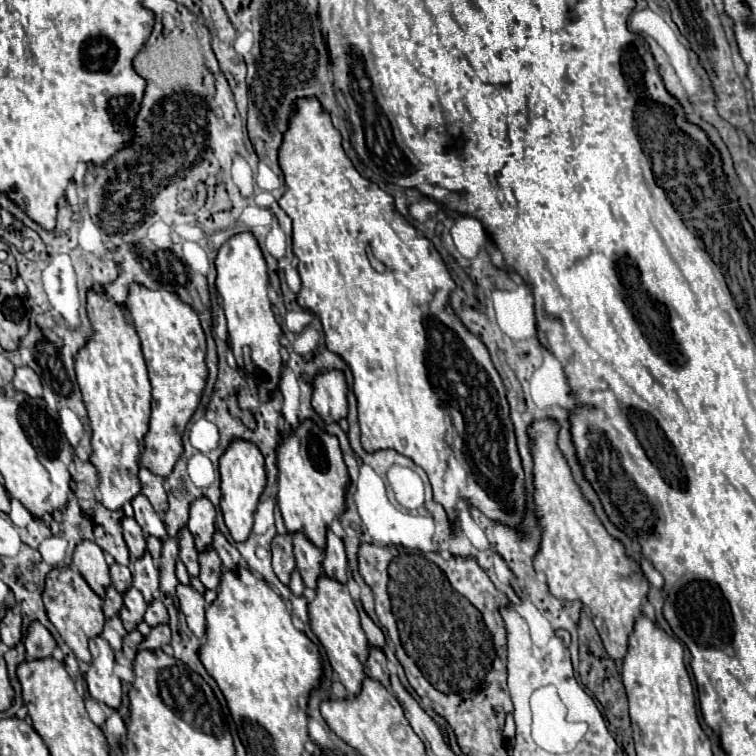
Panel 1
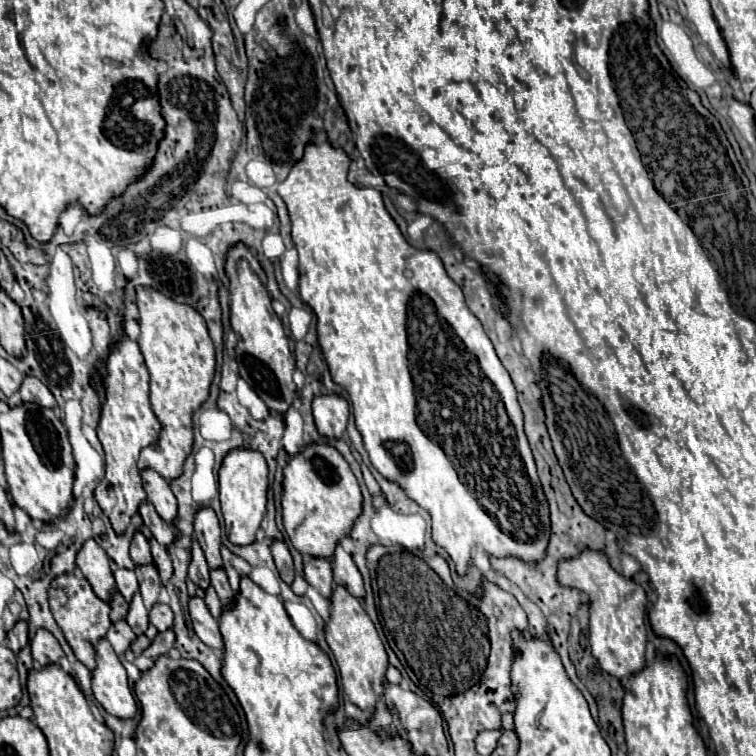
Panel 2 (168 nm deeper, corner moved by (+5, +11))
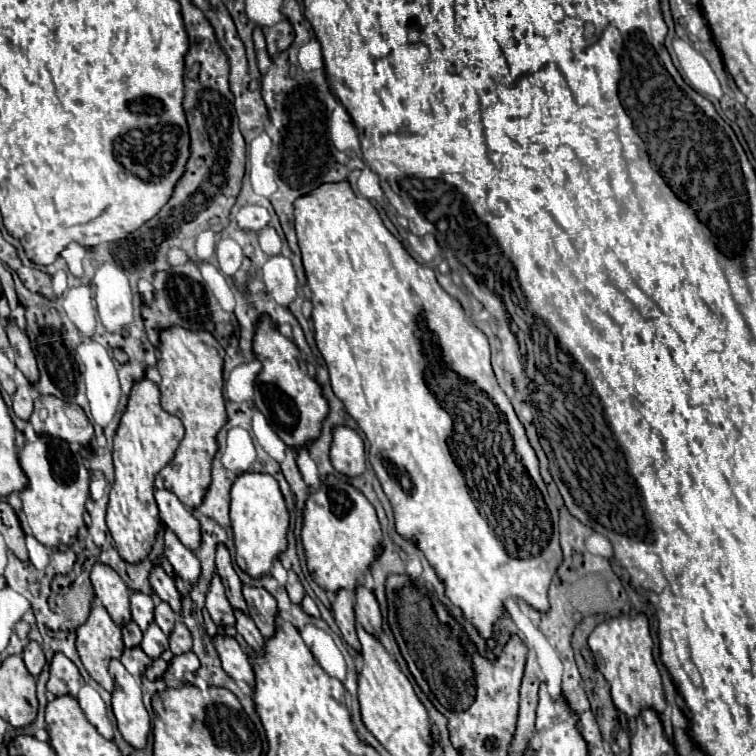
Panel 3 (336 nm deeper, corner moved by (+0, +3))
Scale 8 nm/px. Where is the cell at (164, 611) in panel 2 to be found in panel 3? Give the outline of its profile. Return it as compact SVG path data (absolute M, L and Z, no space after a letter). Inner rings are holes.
M176 622L176 626L170 632L168 640L170 640L170 650L174 654L182 654L182 652L188 652L192 648L192 644L188 644L188 642L192 642L192 636L190 636L188 628L182 622Z

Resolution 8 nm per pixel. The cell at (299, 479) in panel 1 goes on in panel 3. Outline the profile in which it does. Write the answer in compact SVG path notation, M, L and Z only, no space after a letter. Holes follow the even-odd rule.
M328 474L320 478L320 488L312 490L304 504L300 538L312 580L324 590L336 592L338 588L356 588L358 576L374 560L374 546L382 542L382 532L376 510L366 496L342 474Z

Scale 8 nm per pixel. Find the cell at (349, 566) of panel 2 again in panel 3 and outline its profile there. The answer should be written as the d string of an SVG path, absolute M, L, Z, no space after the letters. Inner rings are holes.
M356 586L354 612L356 612L356 620L364 626L366 632L376 634L382 628L380 608L378 608L378 602L376 602L372 590L368 590L364 586Z

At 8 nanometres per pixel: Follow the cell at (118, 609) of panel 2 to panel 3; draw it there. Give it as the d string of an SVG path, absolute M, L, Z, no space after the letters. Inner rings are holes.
M134 620L122 624L122 638L124 638L124 646L126 648L134 648L140 644L142 640L142 630L138 628L138 624Z

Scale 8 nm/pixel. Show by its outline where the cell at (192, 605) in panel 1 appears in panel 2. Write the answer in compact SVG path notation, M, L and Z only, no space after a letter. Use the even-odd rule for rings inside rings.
M199 596L189 600L189 616L193 622L195 634L213 650L223 652L225 644L223 644L223 636L219 632L219 622L209 614L209 608L205 606L205 602Z

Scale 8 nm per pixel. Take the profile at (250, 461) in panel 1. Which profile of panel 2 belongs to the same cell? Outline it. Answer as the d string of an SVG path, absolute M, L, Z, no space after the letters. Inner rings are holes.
M237 448L231 450L219 470L219 492L221 492L221 512L225 516L225 532L231 544L249 546L257 540L257 532L267 512L267 462L257 450Z

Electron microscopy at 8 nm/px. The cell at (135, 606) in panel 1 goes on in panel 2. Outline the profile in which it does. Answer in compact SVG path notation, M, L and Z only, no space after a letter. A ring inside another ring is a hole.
M139 592L133 596L133 602L129 604L129 614L127 614L125 620L127 620L127 624L131 626L131 630L133 630L137 636L145 634L145 630L147 630L147 626L149 626L149 612L147 612L147 608L143 606L143 600L141 600L141 594L139 594Z

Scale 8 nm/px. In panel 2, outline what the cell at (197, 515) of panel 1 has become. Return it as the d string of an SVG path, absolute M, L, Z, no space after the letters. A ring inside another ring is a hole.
M203 508L195 516L195 536L205 552L205 558L211 568L223 568L223 560L219 554L221 548L221 528L215 512L211 508Z

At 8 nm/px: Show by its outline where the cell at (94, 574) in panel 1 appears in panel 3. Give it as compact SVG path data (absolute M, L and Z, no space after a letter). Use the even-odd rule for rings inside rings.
M96 562L90 574L94 592L96 592L96 600L100 604L104 604L104 608L108 610L110 618L122 626L124 622L128 622L130 616L130 604L128 604L128 588L124 584L124 580L106 564Z

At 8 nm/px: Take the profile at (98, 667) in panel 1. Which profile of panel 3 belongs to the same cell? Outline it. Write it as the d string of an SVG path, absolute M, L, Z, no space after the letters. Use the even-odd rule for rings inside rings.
M112 660L108 670L114 680L112 712L116 716L118 730L128 744L134 748L144 748L150 734L150 716L142 704L140 678L132 676L120 660Z

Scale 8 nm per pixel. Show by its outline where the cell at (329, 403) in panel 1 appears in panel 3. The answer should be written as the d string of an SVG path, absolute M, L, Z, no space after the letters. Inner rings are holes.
M342 424L334 428L330 460L332 460L332 466L346 478L352 478L364 472L364 442L356 434L356 430Z

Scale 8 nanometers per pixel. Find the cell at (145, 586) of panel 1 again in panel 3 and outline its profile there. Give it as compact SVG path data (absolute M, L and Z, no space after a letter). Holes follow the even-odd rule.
M156 598L156 608L154 608L154 622L162 628L164 634L170 634L170 630L176 624L176 612L158 598Z

